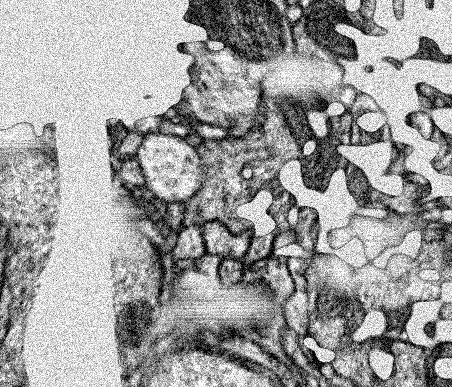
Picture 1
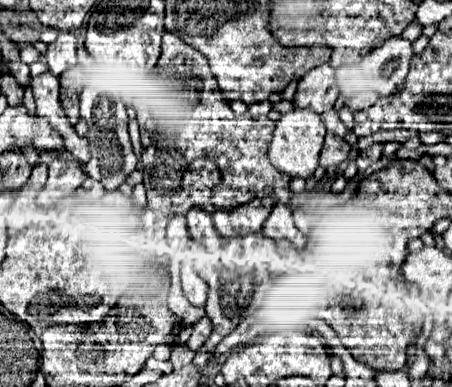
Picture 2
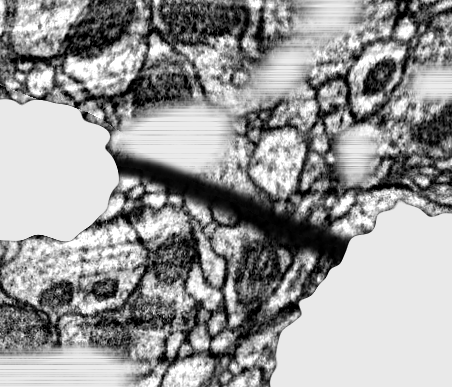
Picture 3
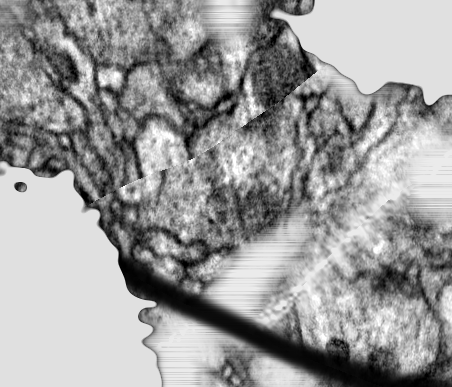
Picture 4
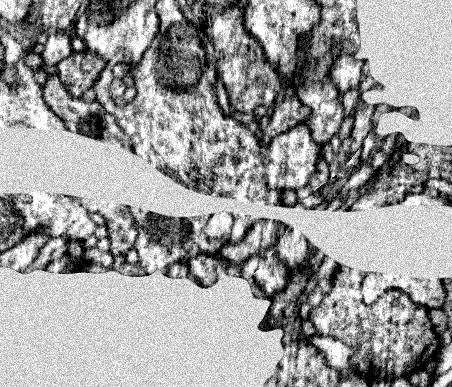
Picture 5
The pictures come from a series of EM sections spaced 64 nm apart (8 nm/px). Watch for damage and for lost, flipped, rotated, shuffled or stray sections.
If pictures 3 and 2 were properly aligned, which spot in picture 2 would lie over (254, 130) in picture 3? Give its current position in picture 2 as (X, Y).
(270, 113)

